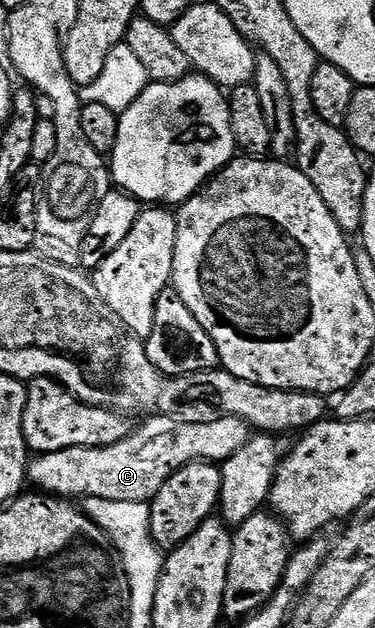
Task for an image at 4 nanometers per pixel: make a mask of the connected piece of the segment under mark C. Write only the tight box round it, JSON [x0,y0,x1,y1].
[28,415,250,503]

